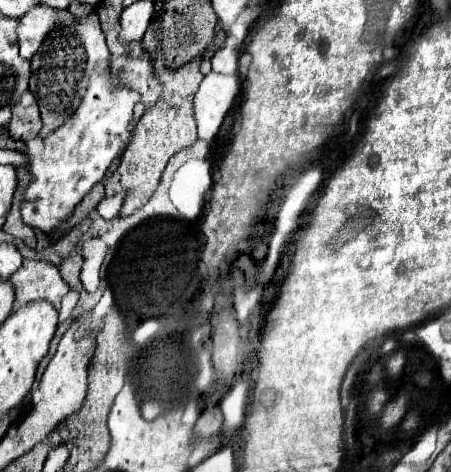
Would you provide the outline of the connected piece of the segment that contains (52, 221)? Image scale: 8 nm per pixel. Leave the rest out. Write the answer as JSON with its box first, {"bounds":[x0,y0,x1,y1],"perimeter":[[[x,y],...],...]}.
{"bounds":[21,70,137,234],"perimeter":[[[109,70],[93,74],[81,106],[73,112],[65,126],[57,128],[43,140],[45,150],[41,158],[29,162],[31,184],[25,190],[21,208],[25,224],[39,228],[45,234],[53,234],[65,226],[75,206],[105,176],[109,164],[129,144],[133,136],[131,118],[135,104],[137,94],[133,94],[127,86],[115,86]]]}

